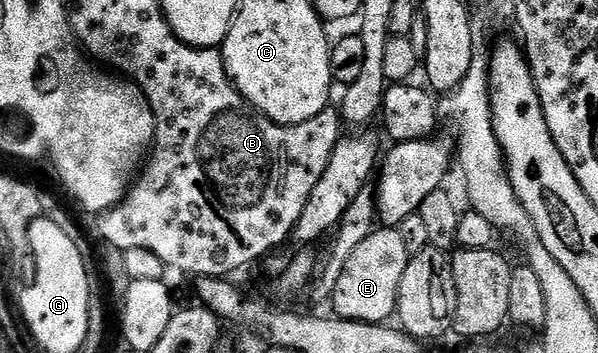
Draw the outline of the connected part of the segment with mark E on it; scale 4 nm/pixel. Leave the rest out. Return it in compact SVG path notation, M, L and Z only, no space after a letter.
M377 228L362 244L358 245L335 285L330 296L335 316L367 323L382 323L393 318L397 291L411 256L397 228Z

